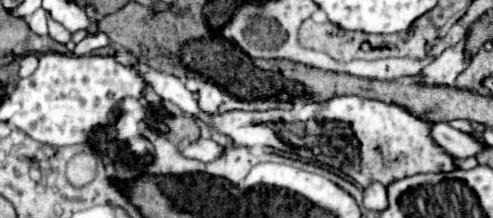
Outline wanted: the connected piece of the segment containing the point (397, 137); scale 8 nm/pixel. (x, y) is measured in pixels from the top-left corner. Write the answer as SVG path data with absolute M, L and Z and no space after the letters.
M117 50L119 62L129 62L141 68L151 88L167 102L177 104L185 114L195 116L211 130L225 134L233 140L235 146L255 148L269 146L283 156L303 158L307 162L319 162L327 168L333 168L345 176L349 176L355 184L367 188L373 182L381 182L389 186L397 180L415 176L415 174L439 174L453 172L459 166L455 158L441 148L433 136L433 124L413 116L407 108L399 104L387 104L381 100L367 100L359 96L335 96L325 102L307 102L297 100L293 108L273 108L273 110L229 110L229 112L203 112L193 98L193 94L185 88L185 84L163 72L155 72L147 66L141 66L129 52Z

